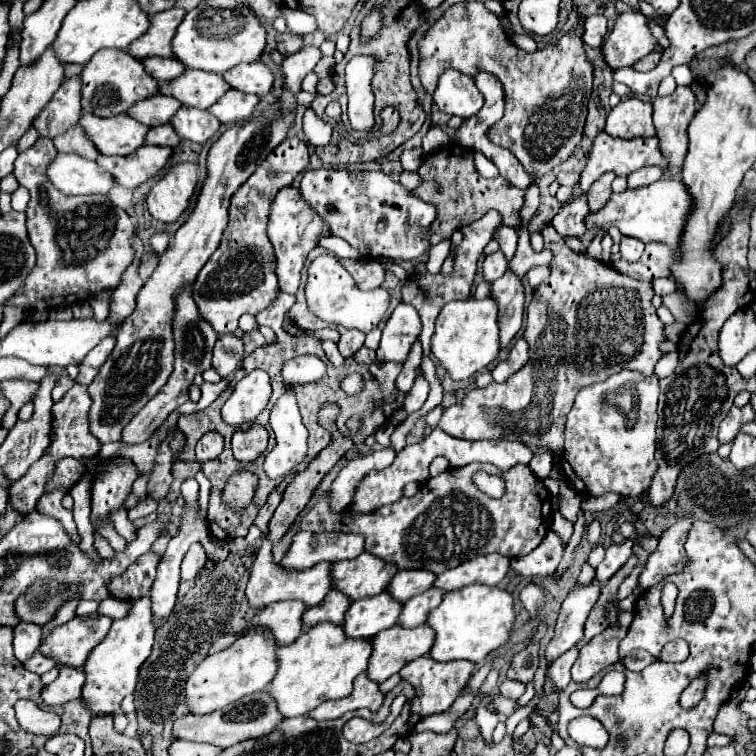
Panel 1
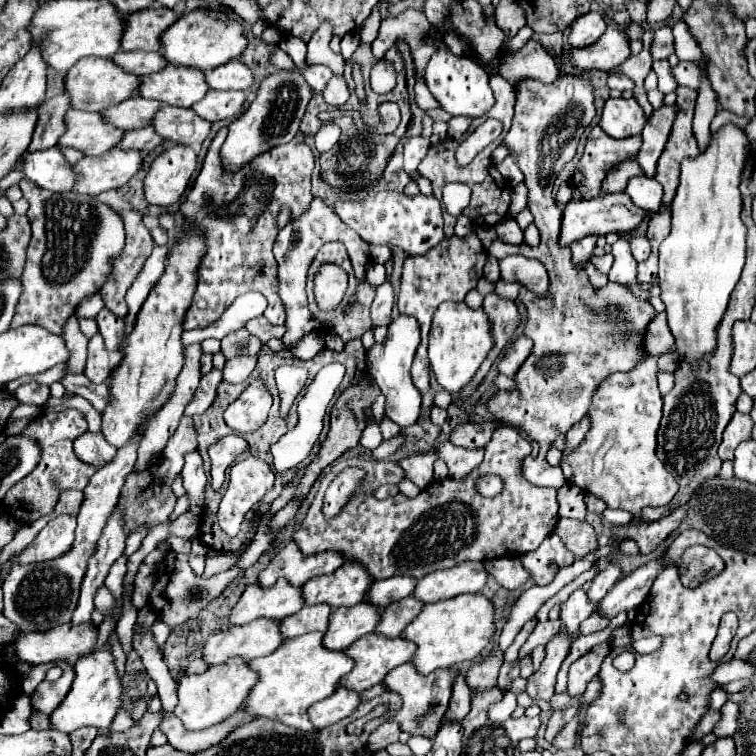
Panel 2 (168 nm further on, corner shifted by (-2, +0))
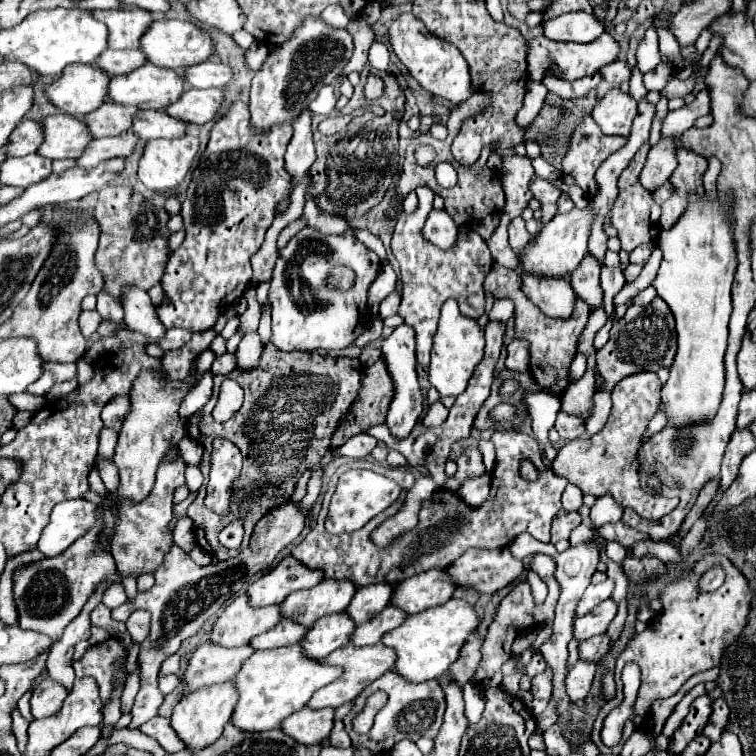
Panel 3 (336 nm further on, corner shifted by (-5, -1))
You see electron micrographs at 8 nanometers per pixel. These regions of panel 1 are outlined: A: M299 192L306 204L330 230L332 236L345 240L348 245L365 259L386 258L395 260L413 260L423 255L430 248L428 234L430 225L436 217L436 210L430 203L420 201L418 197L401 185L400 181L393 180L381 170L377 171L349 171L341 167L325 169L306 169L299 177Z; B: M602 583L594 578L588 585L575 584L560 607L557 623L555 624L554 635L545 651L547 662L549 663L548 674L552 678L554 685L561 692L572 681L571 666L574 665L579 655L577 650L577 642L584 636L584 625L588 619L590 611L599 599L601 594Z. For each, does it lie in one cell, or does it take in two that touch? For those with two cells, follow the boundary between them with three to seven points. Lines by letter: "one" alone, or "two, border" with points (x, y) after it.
A: one
B: two, border (575, 647), (573, 646), (567, 651), (562, 652), (549, 665)

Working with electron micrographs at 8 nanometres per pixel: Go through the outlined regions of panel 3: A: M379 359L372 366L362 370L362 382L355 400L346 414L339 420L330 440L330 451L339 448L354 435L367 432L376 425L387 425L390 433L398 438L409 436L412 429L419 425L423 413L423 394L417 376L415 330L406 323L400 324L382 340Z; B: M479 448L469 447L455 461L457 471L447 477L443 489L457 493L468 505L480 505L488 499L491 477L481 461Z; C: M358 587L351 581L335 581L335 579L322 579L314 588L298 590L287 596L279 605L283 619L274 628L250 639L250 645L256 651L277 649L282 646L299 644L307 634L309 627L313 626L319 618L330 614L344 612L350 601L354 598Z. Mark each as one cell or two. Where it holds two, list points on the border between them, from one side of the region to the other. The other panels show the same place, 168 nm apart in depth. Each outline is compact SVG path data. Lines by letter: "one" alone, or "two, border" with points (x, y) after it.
A: two, border (381, 358), (393, 385), (393, 392), (384, 420), (385, 424)
B: two, border (485, 473), (467, 478), (457, 488), (457, 492)
C: two, border (283, 618), (290, 618), (308, 627)

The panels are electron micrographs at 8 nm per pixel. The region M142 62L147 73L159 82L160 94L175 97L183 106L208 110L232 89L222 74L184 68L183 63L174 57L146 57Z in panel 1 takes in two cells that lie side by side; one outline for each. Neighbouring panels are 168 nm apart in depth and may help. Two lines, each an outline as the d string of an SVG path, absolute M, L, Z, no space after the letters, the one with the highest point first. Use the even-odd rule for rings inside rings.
M159 56L142 59L145 69L159 84L174 81L186 71L183 63L174 57L165 58Z
M188 68L176 80L160 84L160 94L175 97L183 106L203 111L216 105L231 89L222 74Z

